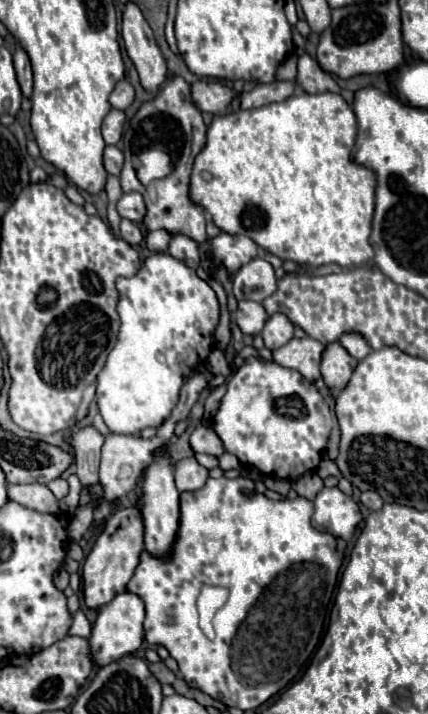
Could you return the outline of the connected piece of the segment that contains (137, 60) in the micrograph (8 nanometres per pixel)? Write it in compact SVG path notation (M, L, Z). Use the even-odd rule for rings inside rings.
M133 1L125 3L121 35L125 49L137 67L141 85L147 91L157 91L167 79L167 65L159 45L155 43L149 23L145 21L141 9Z

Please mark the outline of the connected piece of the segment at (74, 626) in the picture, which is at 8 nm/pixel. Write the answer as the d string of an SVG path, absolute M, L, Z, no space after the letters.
M77 611L77 615L73 617L73 623L71 623L67 635L77 635L77 637L85 637L87 639L89 633L91 633L91 629L89 619L83 615L83 611Z

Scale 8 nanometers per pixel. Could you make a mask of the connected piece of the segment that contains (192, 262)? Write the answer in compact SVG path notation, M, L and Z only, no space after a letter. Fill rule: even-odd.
M183 235L173 237L171 243L169 243L169 251L167 253L171 257L183 261L191 269L197 269L197 265L199 265L199 247L189 237L183 237Z

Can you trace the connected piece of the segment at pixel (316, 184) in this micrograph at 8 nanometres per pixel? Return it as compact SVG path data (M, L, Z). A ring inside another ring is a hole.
M297 91L285 101L263 105L259 109L251 109L251 111L237 109L235 113L215 115L209 129L207 129L207 141L205 141L205 145L203 145L203 149L197 155L195 165L193 165L191 183L189 183L189 199L195 205L203 207L221 231L231 233L231 235L247 235L261 249L265 249L267 253L271 253L283 261L291 259L299 265L309 265L309 267L319 267L319 265L327 265L327 263L339 263L341 267L363 267L375 255L371 245L369 245L371 213L375 211L375 201L373 201L375 199L375 173L371 173L371 169L363 169L363 165L355 165L349 157L351 149L353 149L353 141L355 141L355 131L357 131L355 113L347 105L347 101L337 93L311 95L307 91Z

